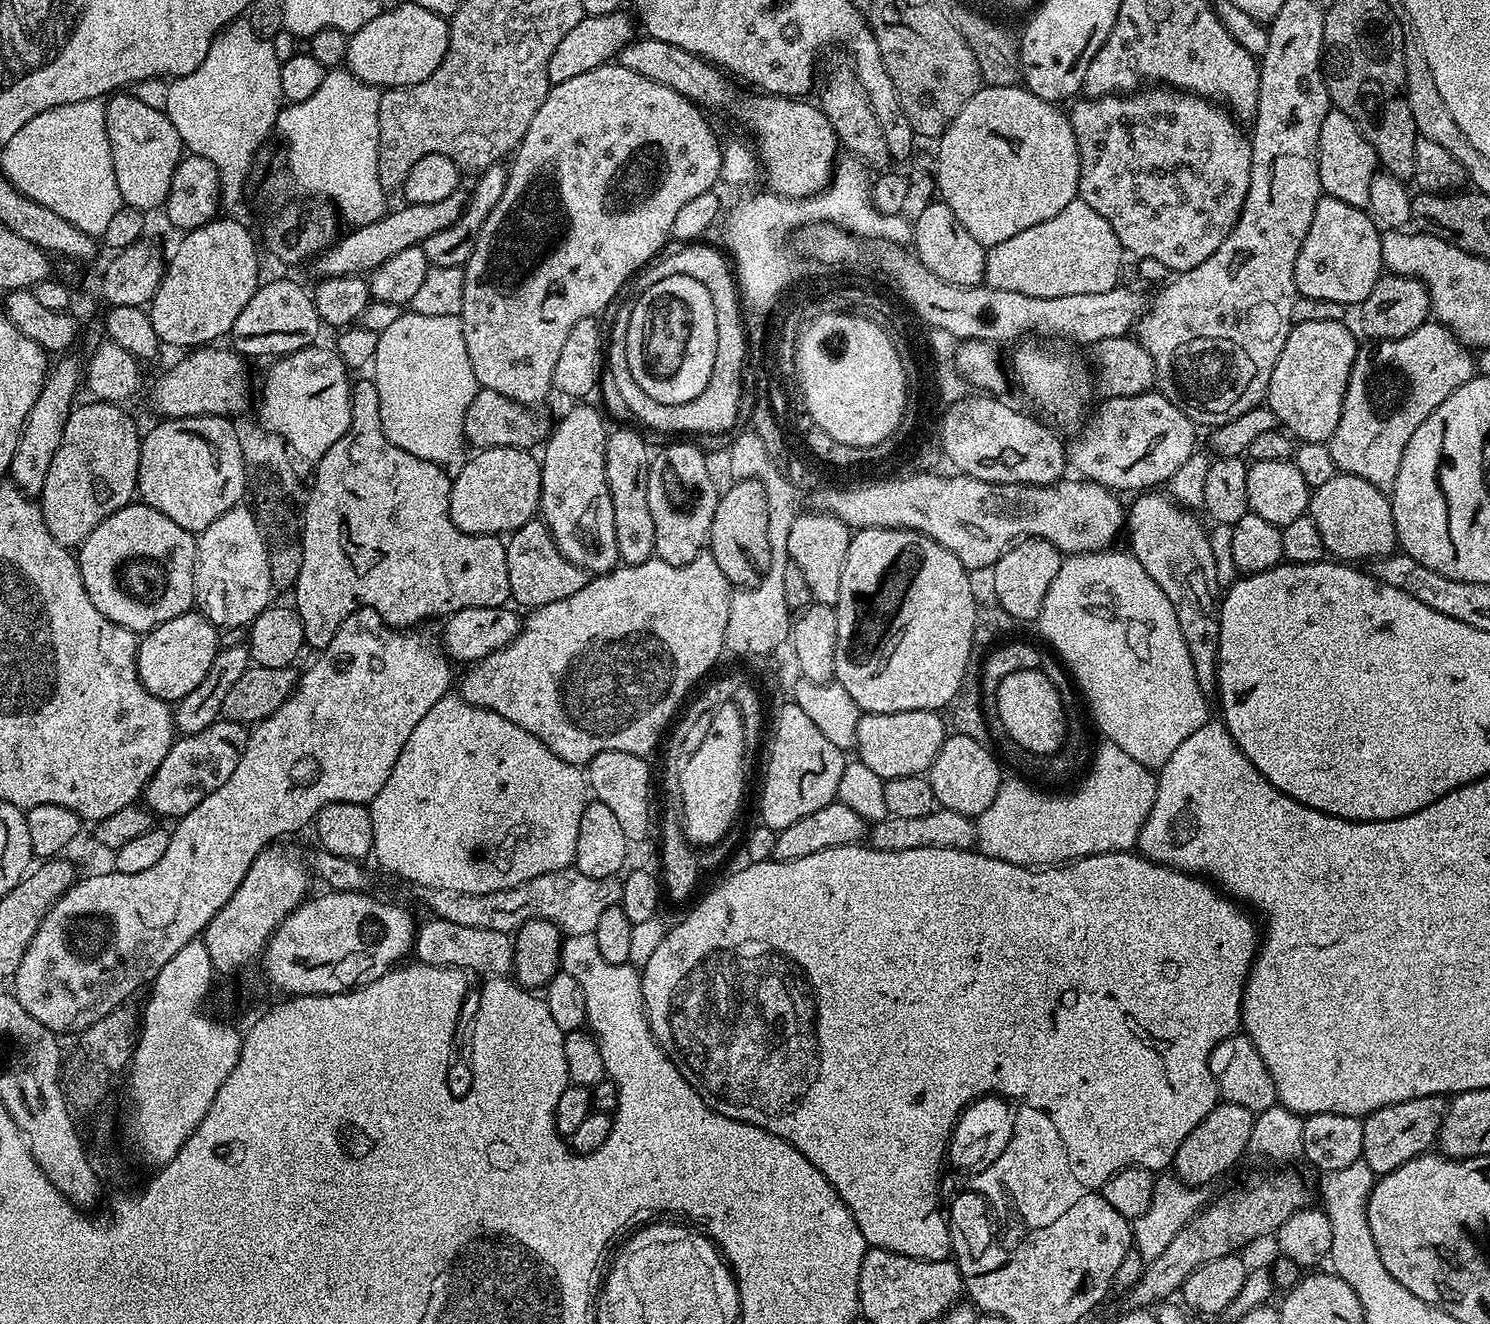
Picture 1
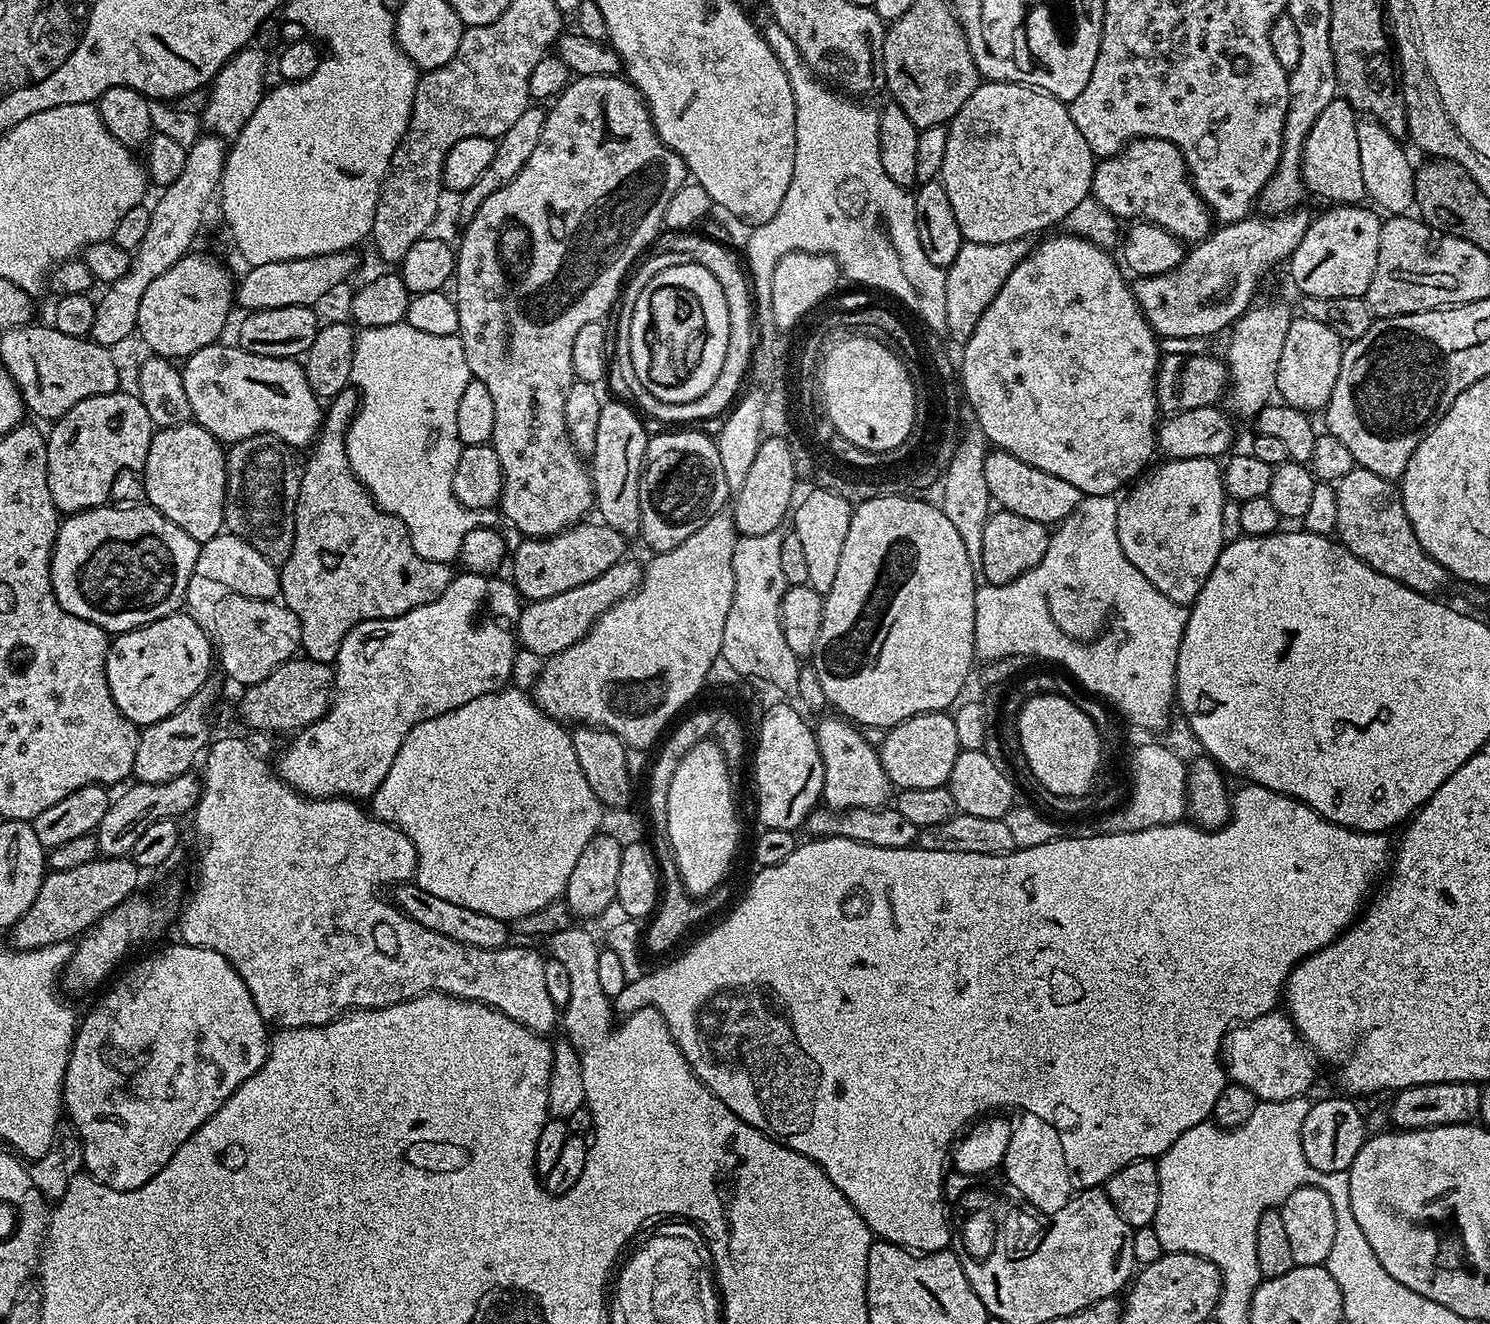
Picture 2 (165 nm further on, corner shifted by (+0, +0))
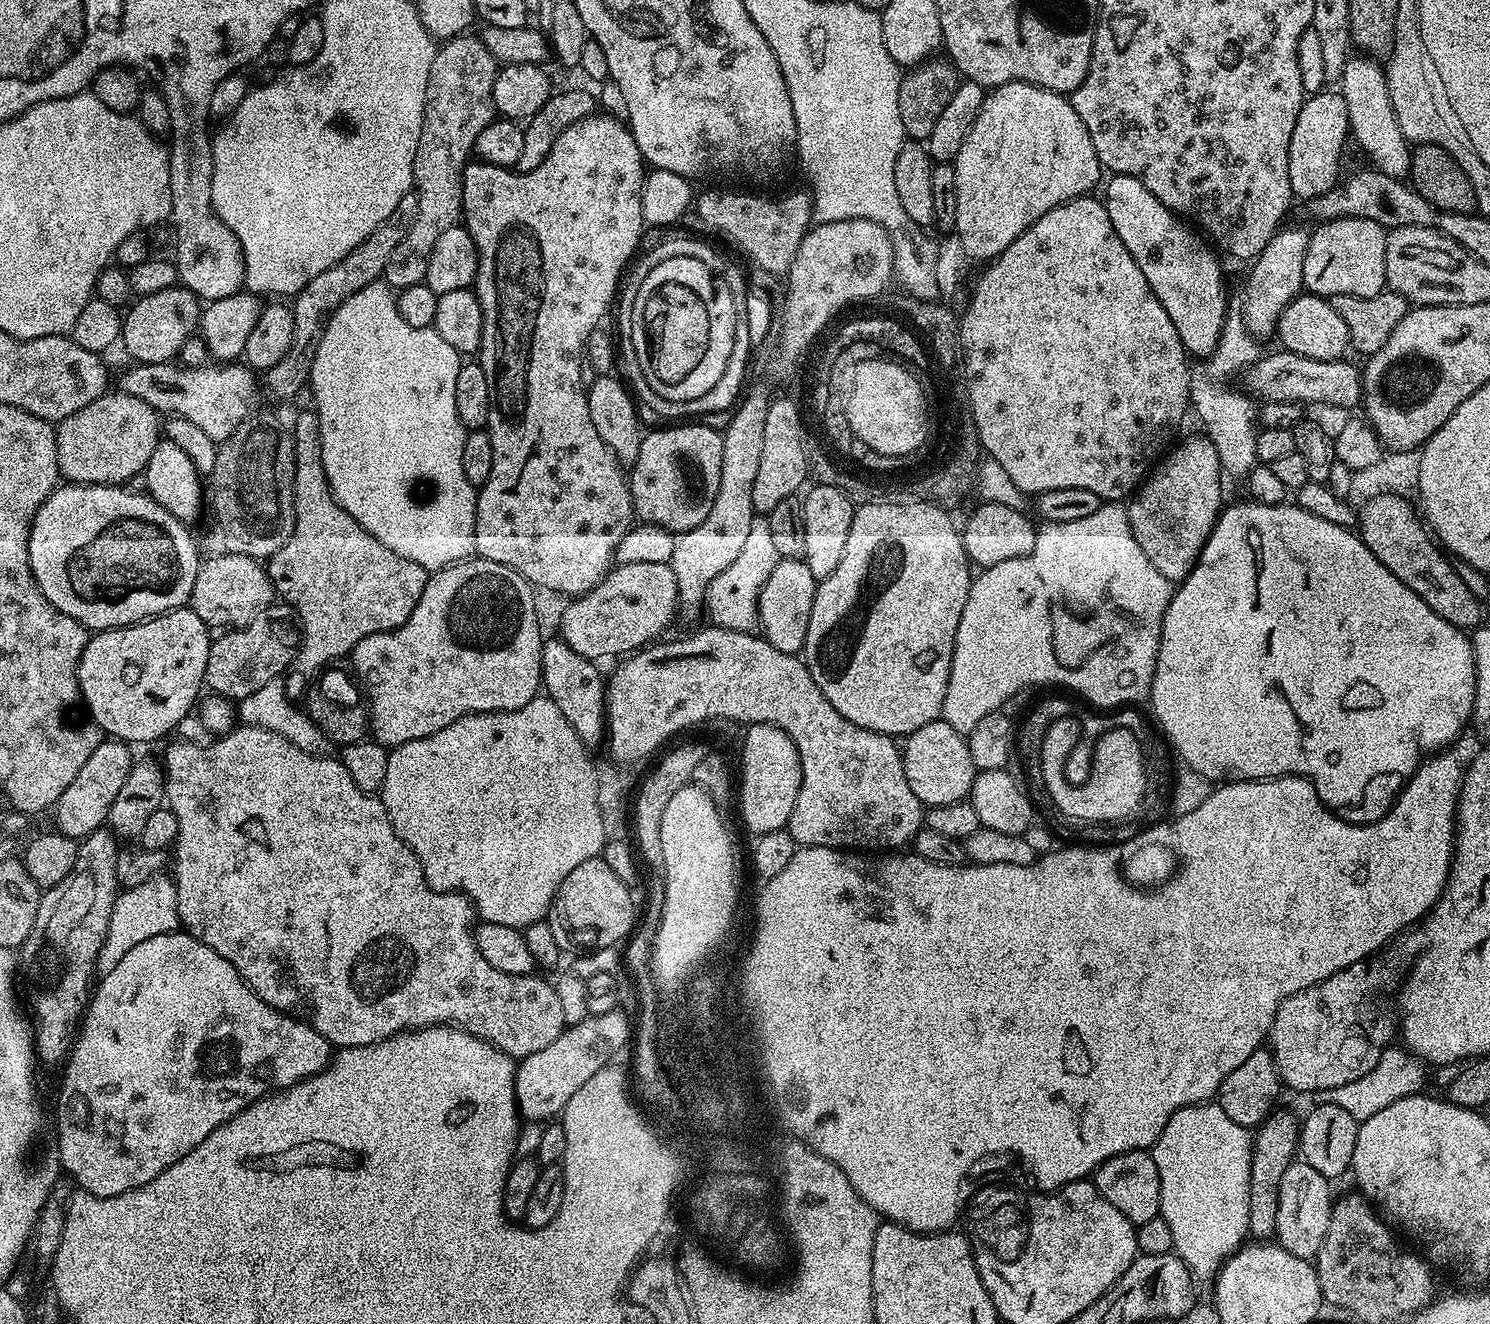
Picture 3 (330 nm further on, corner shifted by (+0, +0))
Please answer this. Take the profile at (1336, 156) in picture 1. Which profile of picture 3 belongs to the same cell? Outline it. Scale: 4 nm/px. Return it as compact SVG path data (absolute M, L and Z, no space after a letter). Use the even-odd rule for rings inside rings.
M1334 90L1313 92L1298 110L1294 134L1290 134L1290 186L1293 197L1307 202L1326 194L1341 179L1340 159L1344 156L1344 143L1350 140L1346 102Z

